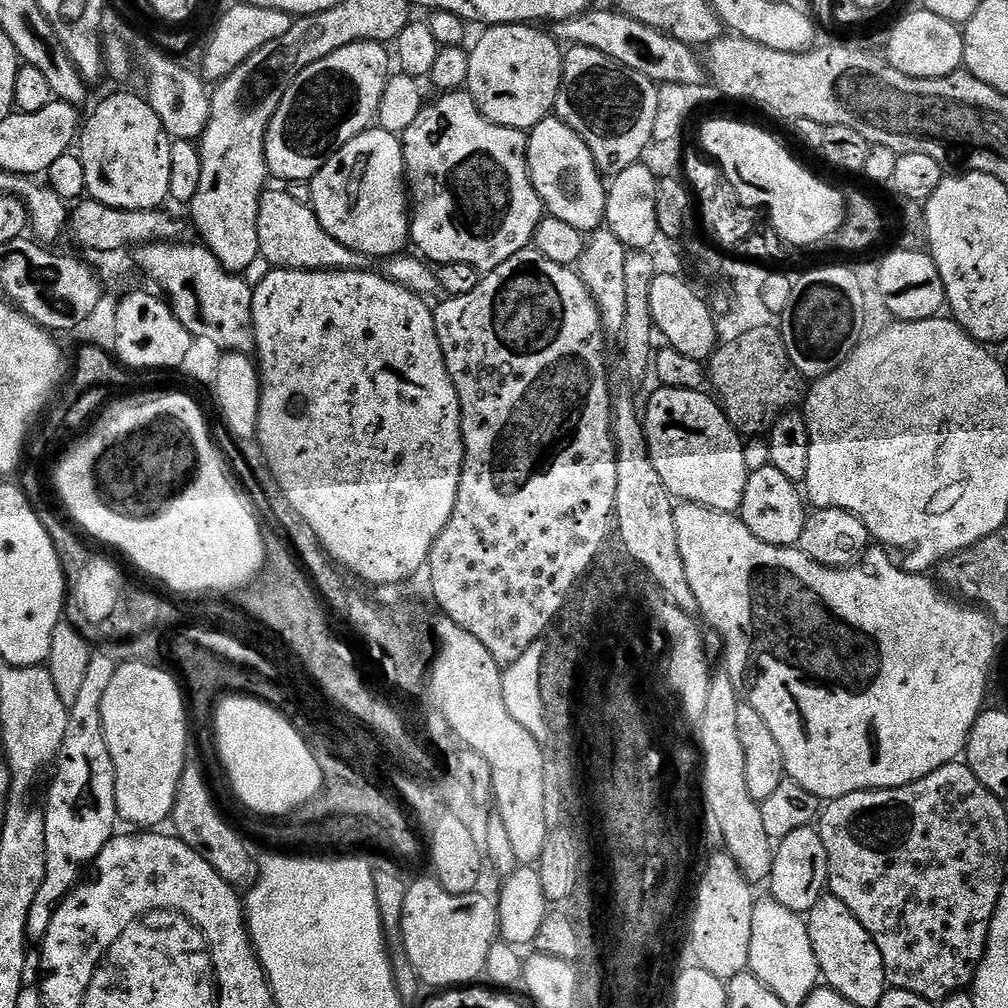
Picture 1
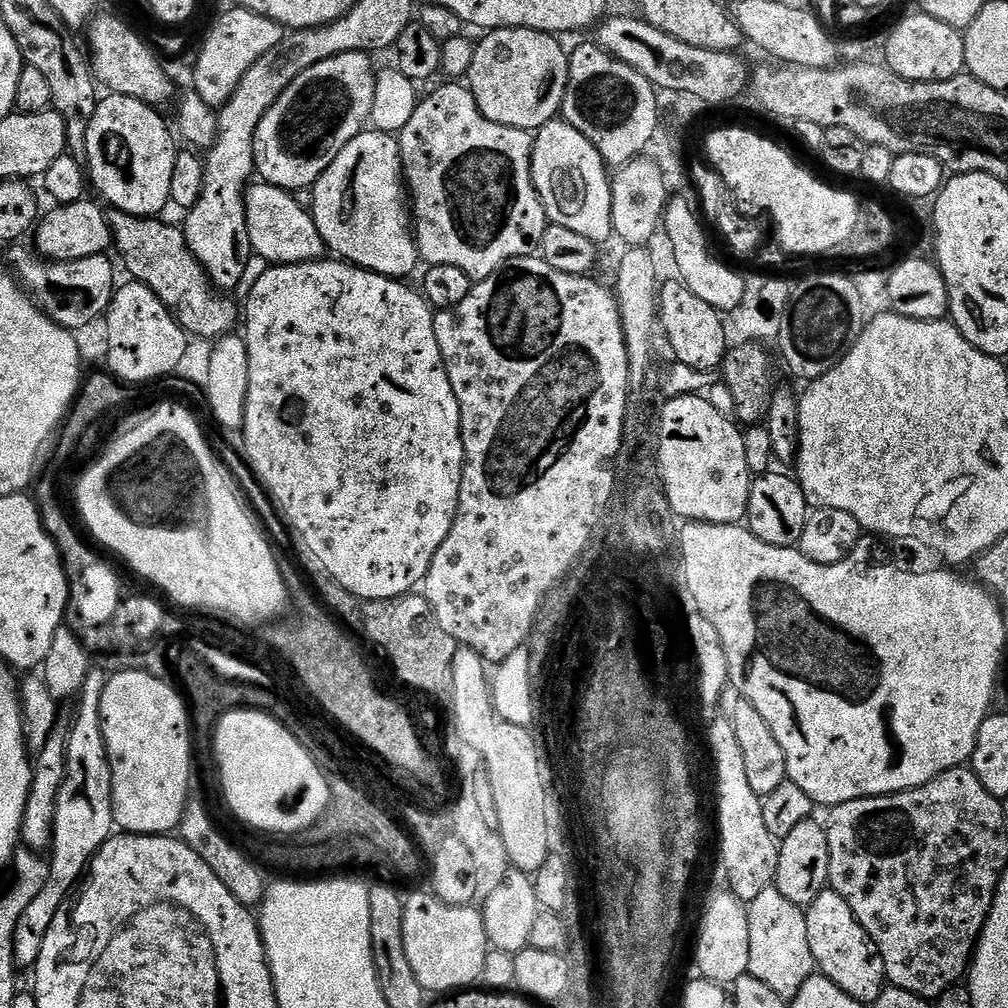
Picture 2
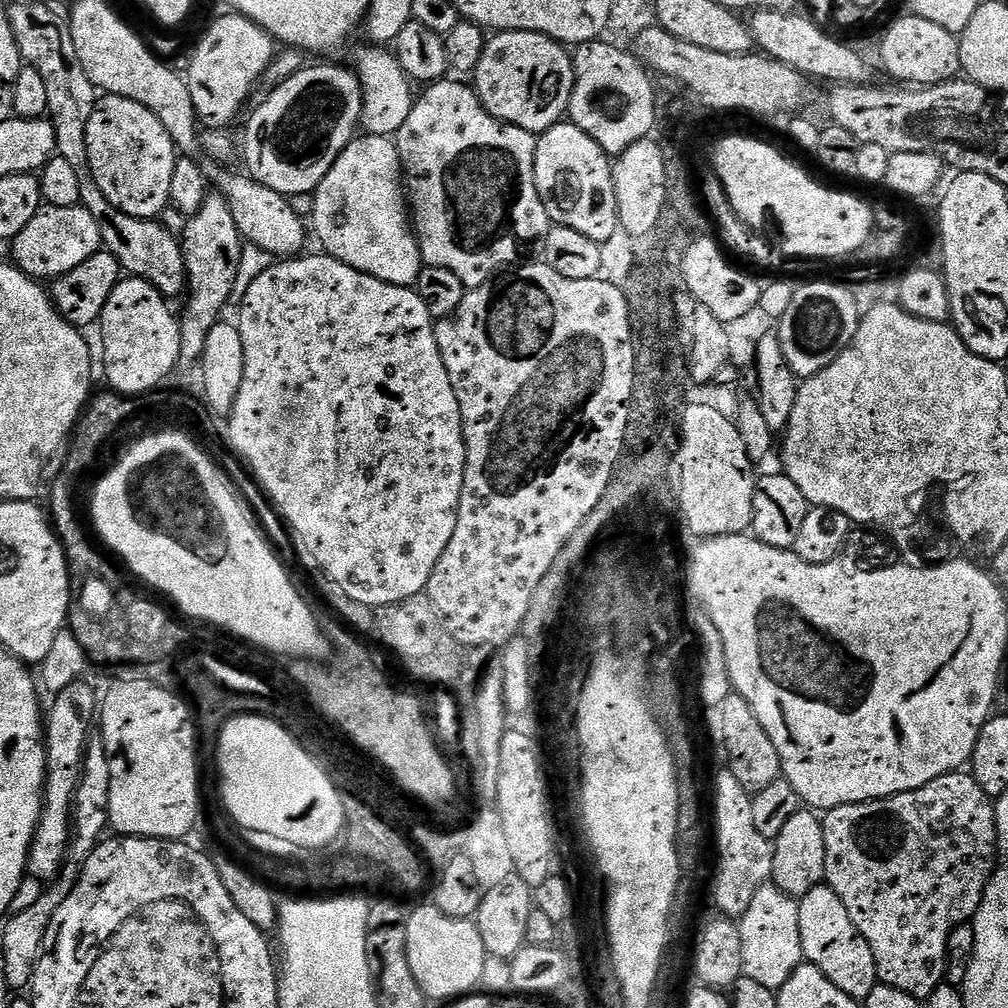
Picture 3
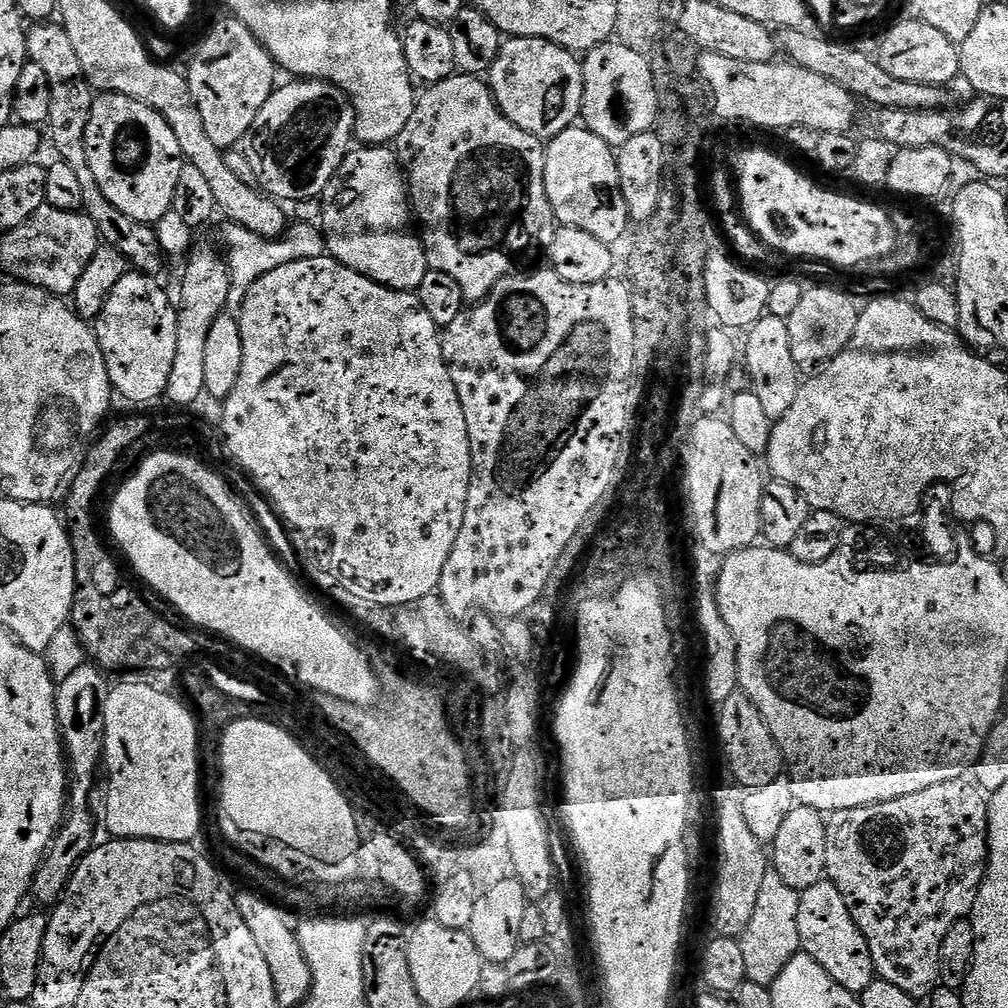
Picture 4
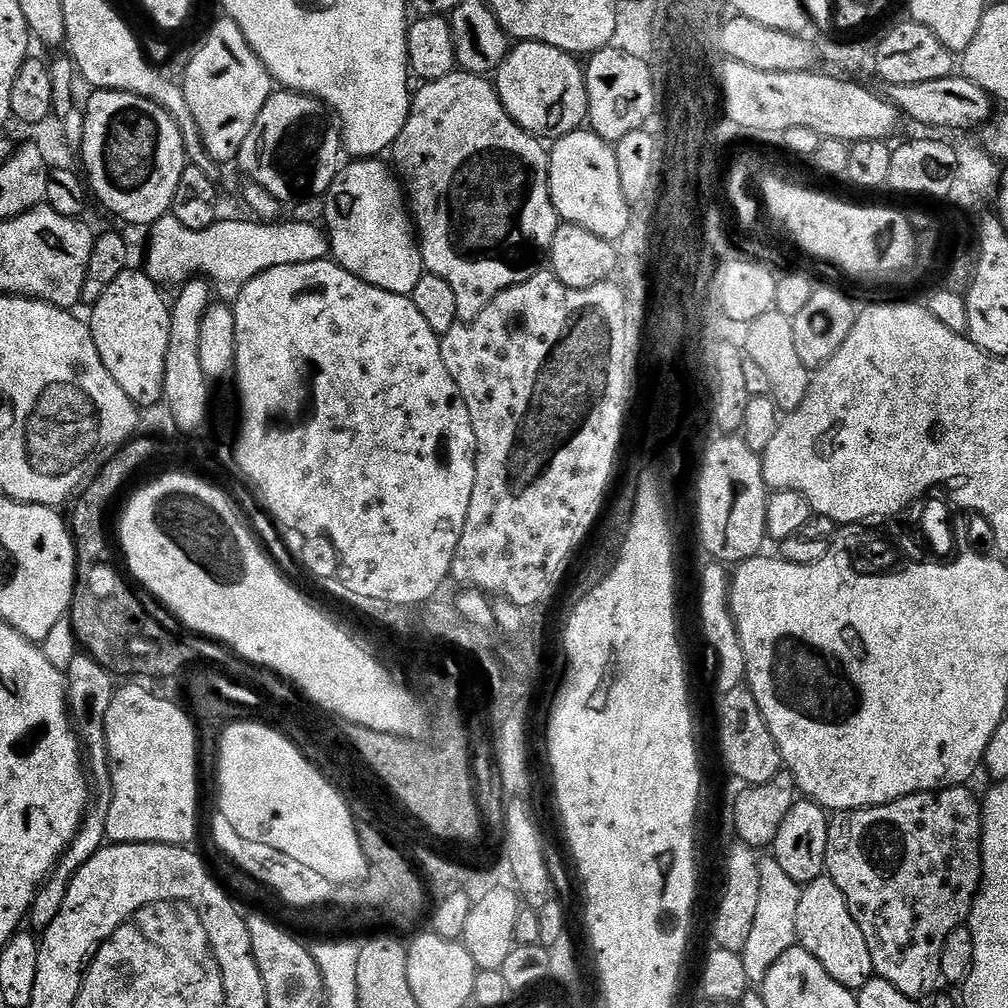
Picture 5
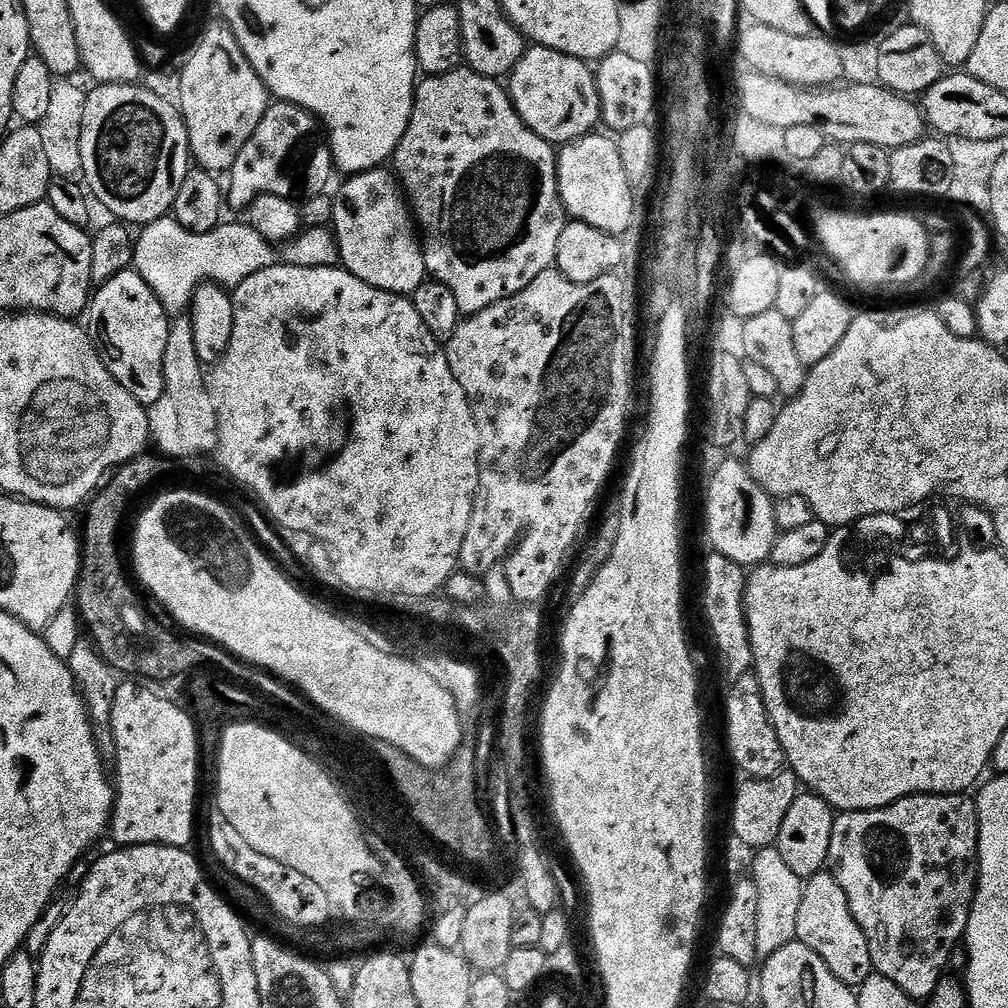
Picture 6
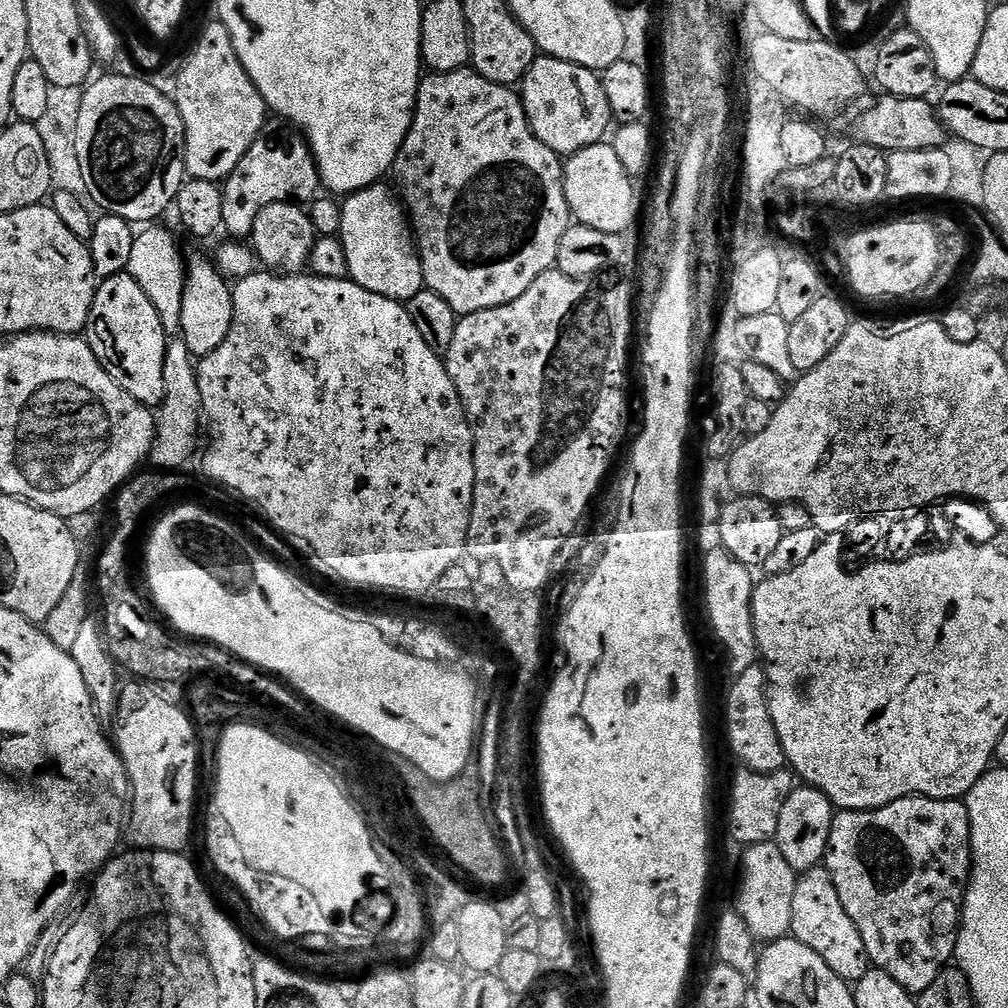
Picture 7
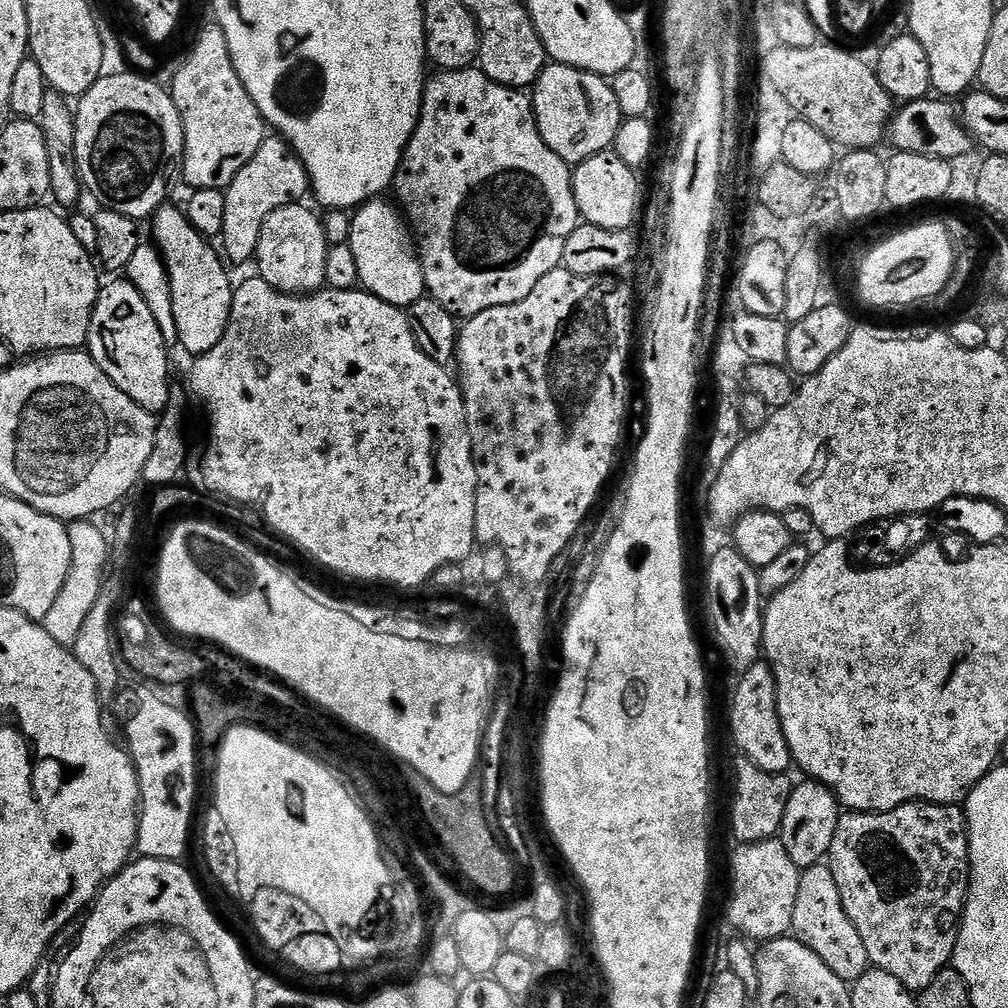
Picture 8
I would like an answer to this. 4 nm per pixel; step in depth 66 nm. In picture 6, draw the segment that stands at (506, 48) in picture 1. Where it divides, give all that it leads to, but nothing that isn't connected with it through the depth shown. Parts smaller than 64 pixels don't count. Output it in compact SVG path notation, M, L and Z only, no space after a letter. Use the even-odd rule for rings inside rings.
M529 47L511 76L507 77L506 87L524 125L547 144L563 146L581 140L595 129L592 128L595 124L601 123L593 69L585 61L558 50Z

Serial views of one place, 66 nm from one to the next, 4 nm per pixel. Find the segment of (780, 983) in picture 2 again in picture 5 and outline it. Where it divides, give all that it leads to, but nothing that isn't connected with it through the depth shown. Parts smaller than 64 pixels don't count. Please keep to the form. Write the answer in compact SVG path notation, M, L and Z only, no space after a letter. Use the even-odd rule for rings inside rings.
M766 858L760 860L761 870L761 890L759 891L758 914L754 919L754 928L750 933L750 940L746 942L746 946L742 953L744 957L744 965L746 966L746 974L749 981L753 985L763 985L766 974L770 974L770 968L784 954L786 950L797 947L796 927L798 926L798 902L800 901L801 885L794 882L794 878L790 878L790 874L786 874L786 870L782 870L782 866L778 866L775 858Z

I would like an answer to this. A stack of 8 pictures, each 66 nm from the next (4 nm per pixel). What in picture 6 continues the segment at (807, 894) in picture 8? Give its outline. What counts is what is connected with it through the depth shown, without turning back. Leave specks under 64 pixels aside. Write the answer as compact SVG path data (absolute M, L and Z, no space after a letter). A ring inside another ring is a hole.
M831 871L819 872L806 881L802 902L798 905L796 940L814 950L814 954L818 954L822 962L826 962L830 974L834 974L834 978L838 978L853 990L859 989L866 982L866 978L874 975L866 934L862 934L854 914L850 914L846 894L832 877Z

